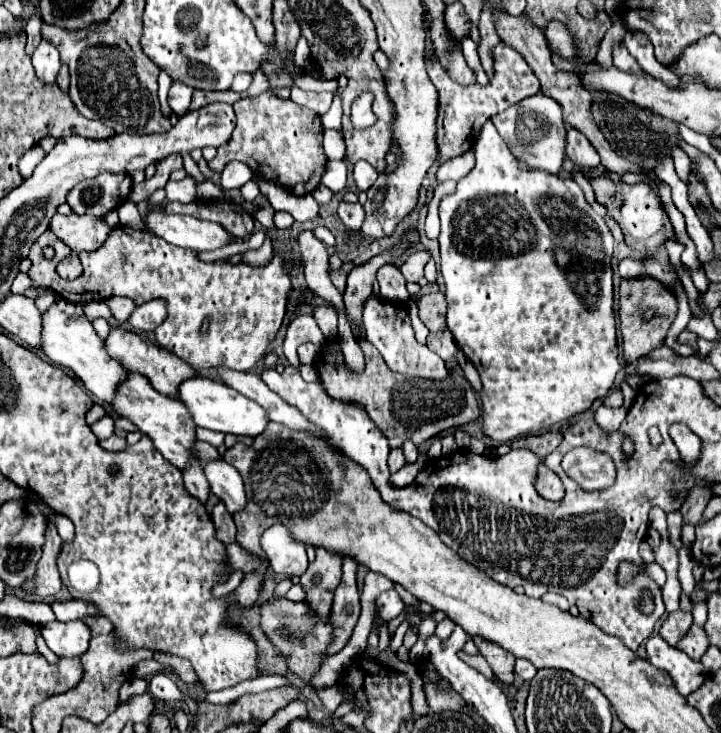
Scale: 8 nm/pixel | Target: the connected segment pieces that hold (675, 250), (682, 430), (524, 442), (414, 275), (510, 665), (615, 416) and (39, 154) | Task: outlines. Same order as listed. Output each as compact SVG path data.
M667 240L665 242L665 247L668 252L669 261L672 265L680 268L682 266L681 253L684 251L685 246L677 241Z
M674 423L670 427L670 437L674 441L674 445L678 447L680 455L684 461L694 463L696 457L700 455L700 437L696 437L686 425L682 423Z
M546 431L546 433L540 433L540 435L528 435L524 439L514 439L510 447L530 449L540 459L546 459L560 445L560 441L562 441L560 431Z
M418 249L410 253L402 263L400 263L400 273L404 275L406 281L418 283L418 279L424 275L424 267L430 261L430 253L424 249Z
M474 637L472 639L480 651L480 655L488 661L488 665L492 667L494 675L504 683L504 685L512 685L514 683L514 655L508 653L506 649L502 649L500 645L486 641L482 637Z
M598 407L596 411L596 423L606 429L606 431L612 431L612 429L620 429L620 423L624 421L626 417L626 409L624 407L618 407L618 409L612 409L612 407Z
M34 145L32 149L28 149L22 157L20 157L20 173L22 177L30 177L34 167L46 157L46 151L40 145Z

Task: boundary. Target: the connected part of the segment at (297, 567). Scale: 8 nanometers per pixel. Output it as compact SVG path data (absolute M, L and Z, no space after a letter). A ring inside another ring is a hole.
M276 525L274 529L268 529L262 535L262 547L264 553L268 553L268 561L272 563L272 569L280 575L294 577L302 575L308 569L308 557L306 547L296 543L284 527Z

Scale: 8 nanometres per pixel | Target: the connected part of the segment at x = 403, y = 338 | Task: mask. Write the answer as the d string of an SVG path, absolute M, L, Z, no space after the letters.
M370 297L362 309L362 319L364 319L364 333L366 333L366 341L370 341L380 355L384 357L386 365L392 371L398 371L402 375L414 375L414 377L424 377L424 379L444 379L448 375L448 369L444 365L444 361L432 353L426 345L420 345L414 339L414 329L410 325L410 317L408 311L404 307L398 307L390 301L384 299L376 299Z

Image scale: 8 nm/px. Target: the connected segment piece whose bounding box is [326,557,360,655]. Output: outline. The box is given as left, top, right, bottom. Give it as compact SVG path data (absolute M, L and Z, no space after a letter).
M349 557L343 559L342 581L334 593L330 615L334 631L326 655L336 655L348 643L360 615L360 593L356 589L356 563L352 563Z

